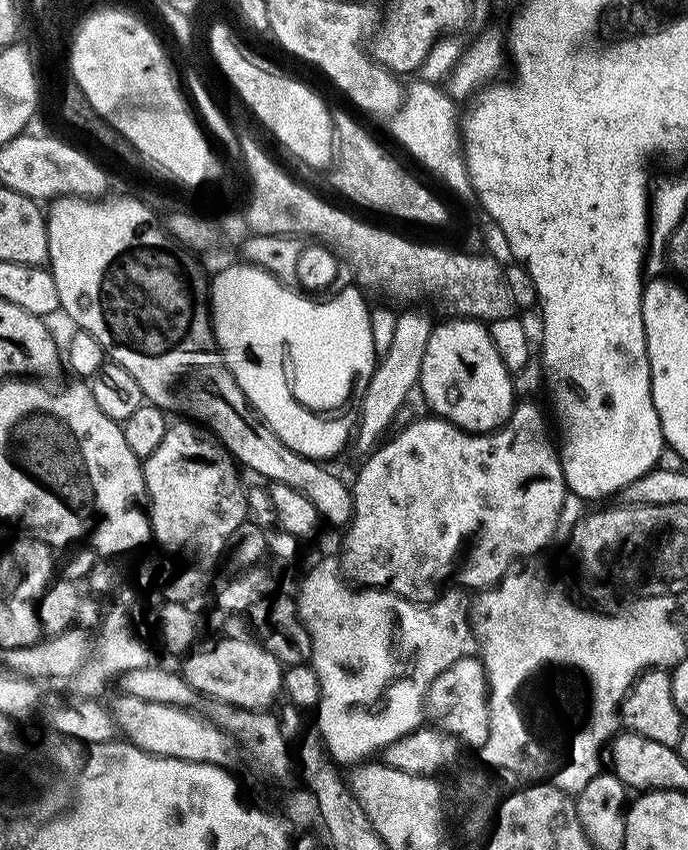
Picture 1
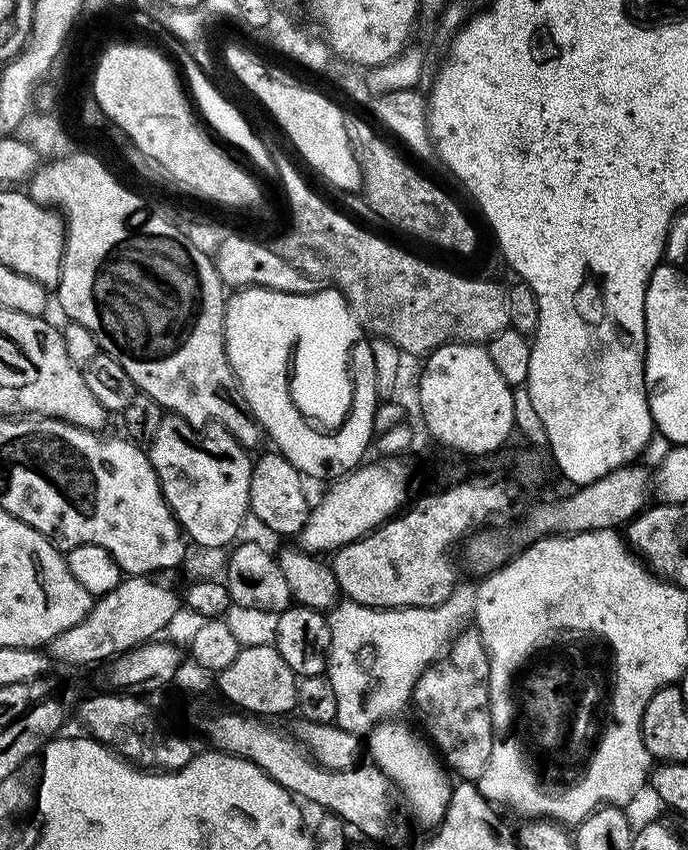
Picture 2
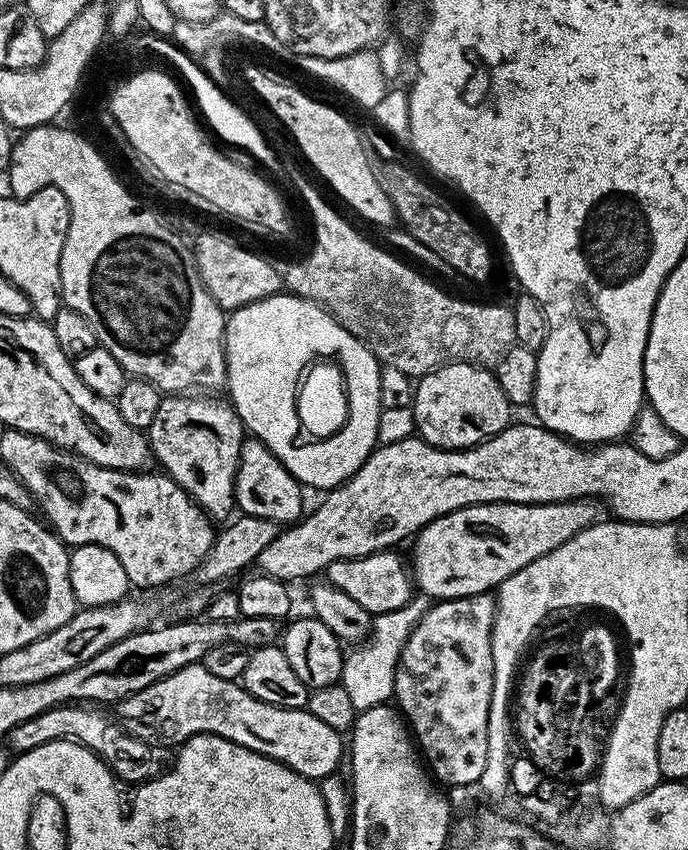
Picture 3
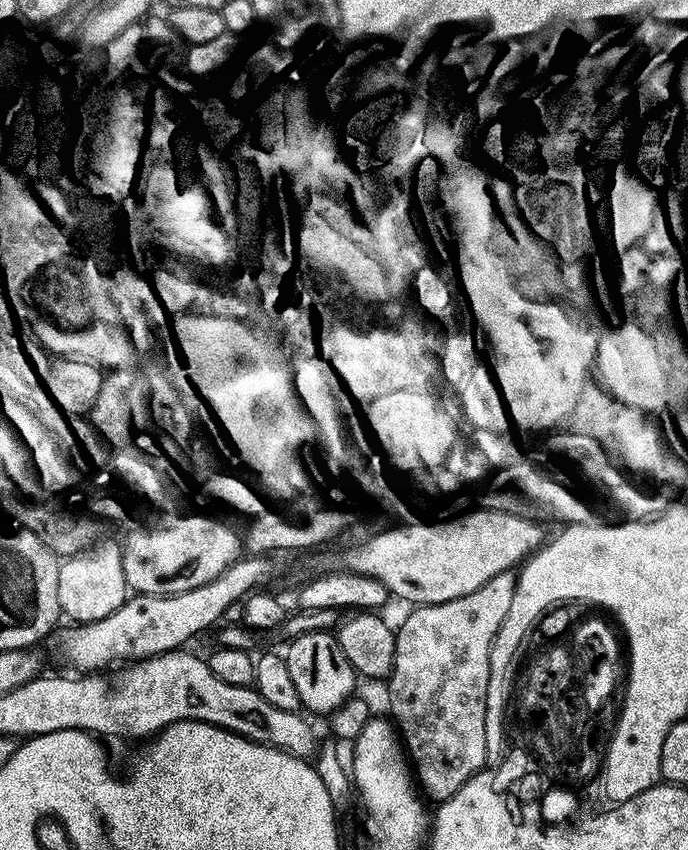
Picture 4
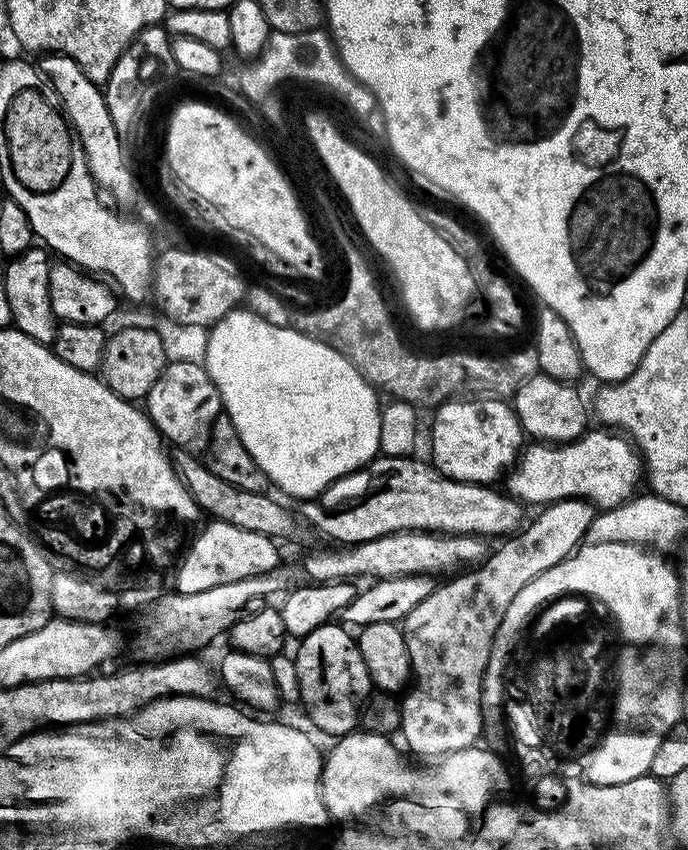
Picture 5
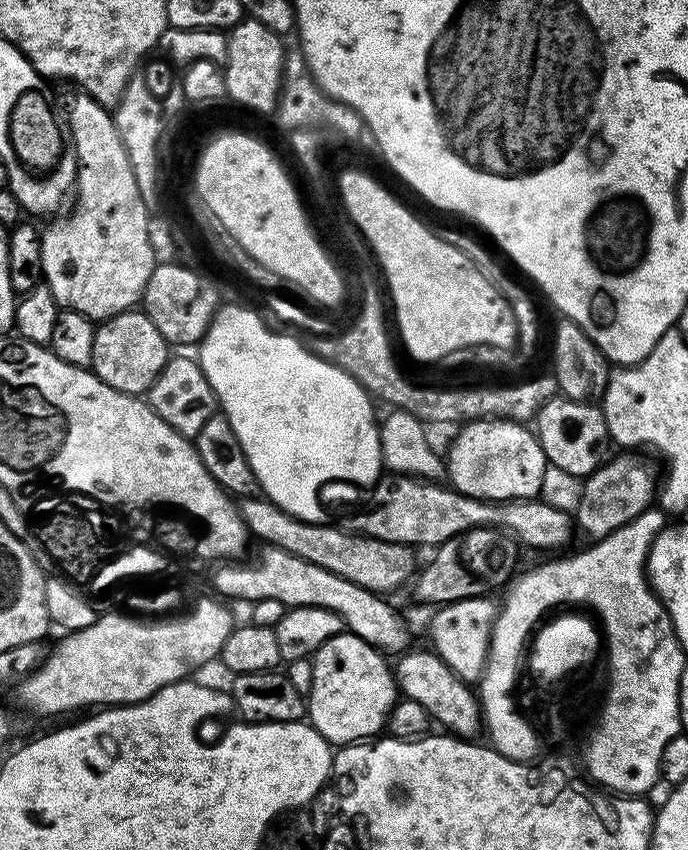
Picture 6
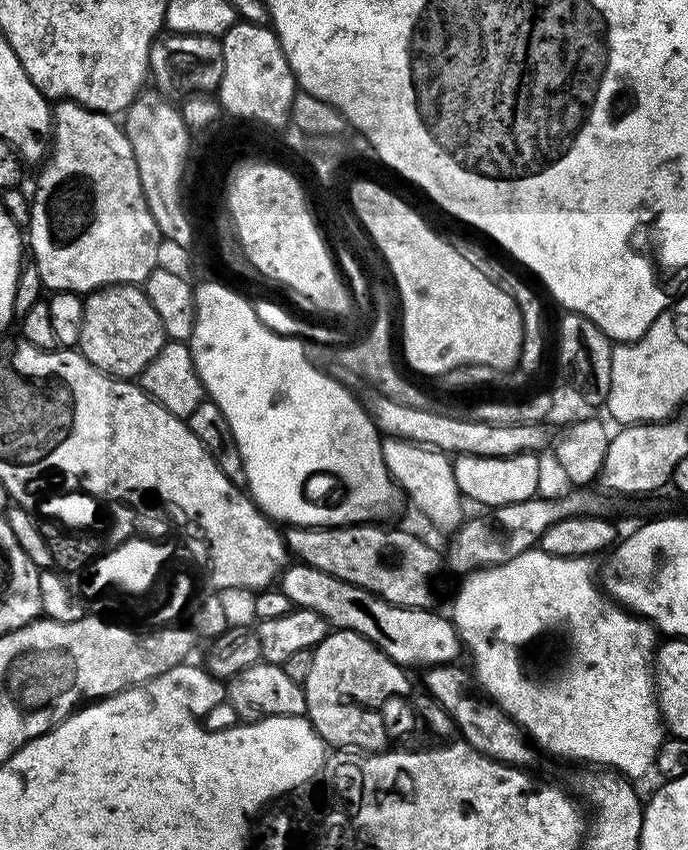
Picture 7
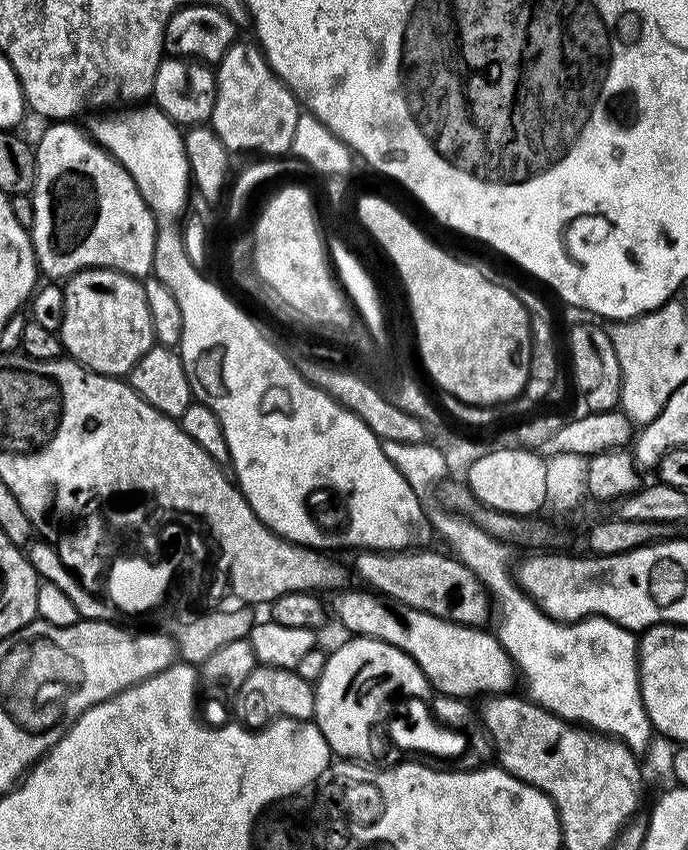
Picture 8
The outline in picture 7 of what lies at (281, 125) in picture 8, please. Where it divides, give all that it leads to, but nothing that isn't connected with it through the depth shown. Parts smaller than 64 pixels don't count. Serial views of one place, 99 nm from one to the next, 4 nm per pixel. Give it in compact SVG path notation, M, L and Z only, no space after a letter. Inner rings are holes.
M238 22L224 33L220 49L224 55L224 69L218 89L219 107L229 117L239 113L280 124L287 112L288 100L296 96L298 85L275 32L262 24Z

